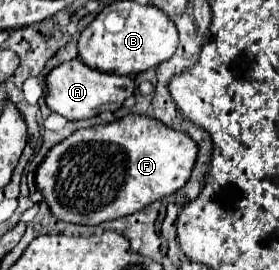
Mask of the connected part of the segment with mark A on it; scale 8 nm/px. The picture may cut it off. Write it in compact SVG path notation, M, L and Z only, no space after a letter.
M80 59L60 63L46 75L48 83L48 95L46 95L46 105L50 111L60 113L68 121L78 121L78 119L90 119L96 115L96 111L118 111L122 103L134 95L136 85L132 77L128 75L112 75L112 73L100 73L96 69L90 69L84 65Z

